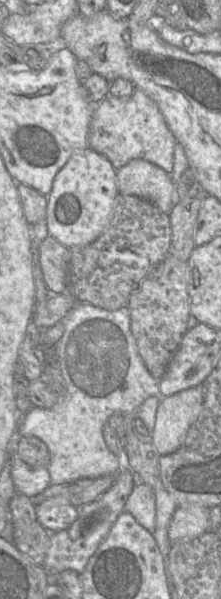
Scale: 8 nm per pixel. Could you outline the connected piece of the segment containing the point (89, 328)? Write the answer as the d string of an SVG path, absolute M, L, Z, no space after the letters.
M76 301L61 321L64 322L65 328L62 337L55 344L55 352L57 366L66 382L66 394L58 396L57 403L51 409L32 407L20 422L19 432L22 436L40 438L48 447L50 453L48 470L51 484L117 475L123 468L123 457L118 457L107 448L103 437L103 426L113 413L135 413L147 398L151 396L163 398L159 380L148 371L139 353L131 331L128 306L110 311L87 302Z

